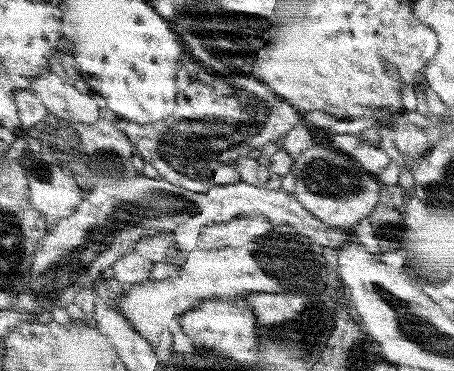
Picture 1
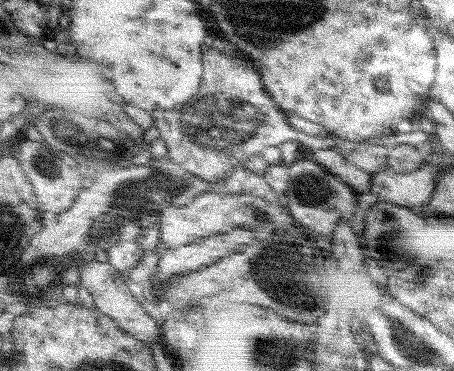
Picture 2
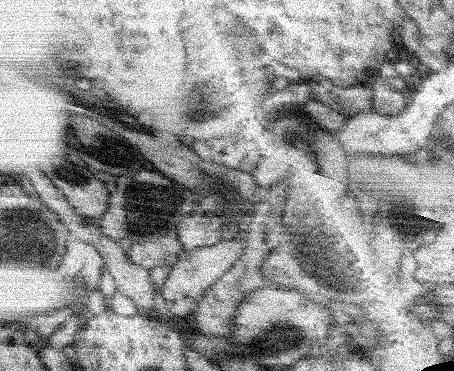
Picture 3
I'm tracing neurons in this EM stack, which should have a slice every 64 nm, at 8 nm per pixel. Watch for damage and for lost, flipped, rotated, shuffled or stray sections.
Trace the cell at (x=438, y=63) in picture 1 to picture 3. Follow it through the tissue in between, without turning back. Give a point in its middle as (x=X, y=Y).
(x=435, y=27)

